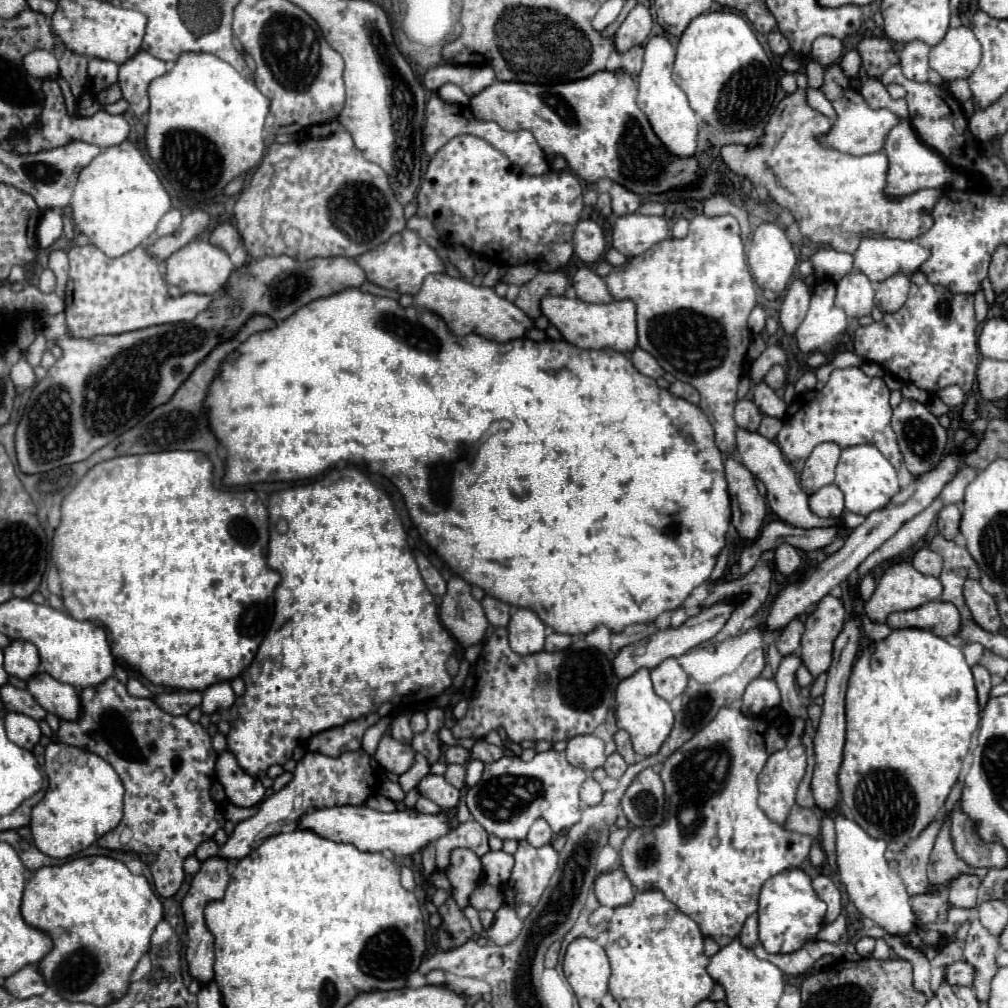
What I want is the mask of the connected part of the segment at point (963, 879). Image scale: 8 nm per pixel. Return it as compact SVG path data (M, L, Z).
M961 874L949 880L949 902L957 908L973 908L977 904L977 888L981 878L975 874Z

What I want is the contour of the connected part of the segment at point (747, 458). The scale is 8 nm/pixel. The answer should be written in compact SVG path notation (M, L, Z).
M737 430L737 458L741 460L743 466L747 466L755 478L759 478L765 488L767 488L767 502L771 506L771 510L777 514L779 520L797 526L797 528L827 528L827 526L837 526L841 520L845 524L843 534L849 534L851 530L855 530L861 522L863 516L861 514L853 514L853 512L845 512L841 518L819 518L817 514L813 514L809 510L809 500L807 494L801 490L799 482L797 482L797 474L793 472L793 468L789 466L789 462L785 460L785 456L781 454L779 446L767 438L763 438L757 432L747 432L747 430Z

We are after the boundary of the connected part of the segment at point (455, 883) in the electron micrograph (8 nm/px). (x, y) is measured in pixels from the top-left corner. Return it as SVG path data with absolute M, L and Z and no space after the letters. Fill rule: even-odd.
M467 848L453 850L451 862L445 868L445 876L451 882L451 890L459 908L463 910L471 906L469 898L475 892L475 888L483 882L483 866L479 856Z

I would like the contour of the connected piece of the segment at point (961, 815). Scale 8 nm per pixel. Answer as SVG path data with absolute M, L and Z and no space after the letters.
M955 806L951 816L951 834L955 842L957 854L969 864L969 866L1005 866L1007 862L1007 850L997 840L983 840L977 832L979 824L977 820L969 820L969 816L961 810L961 806Z

